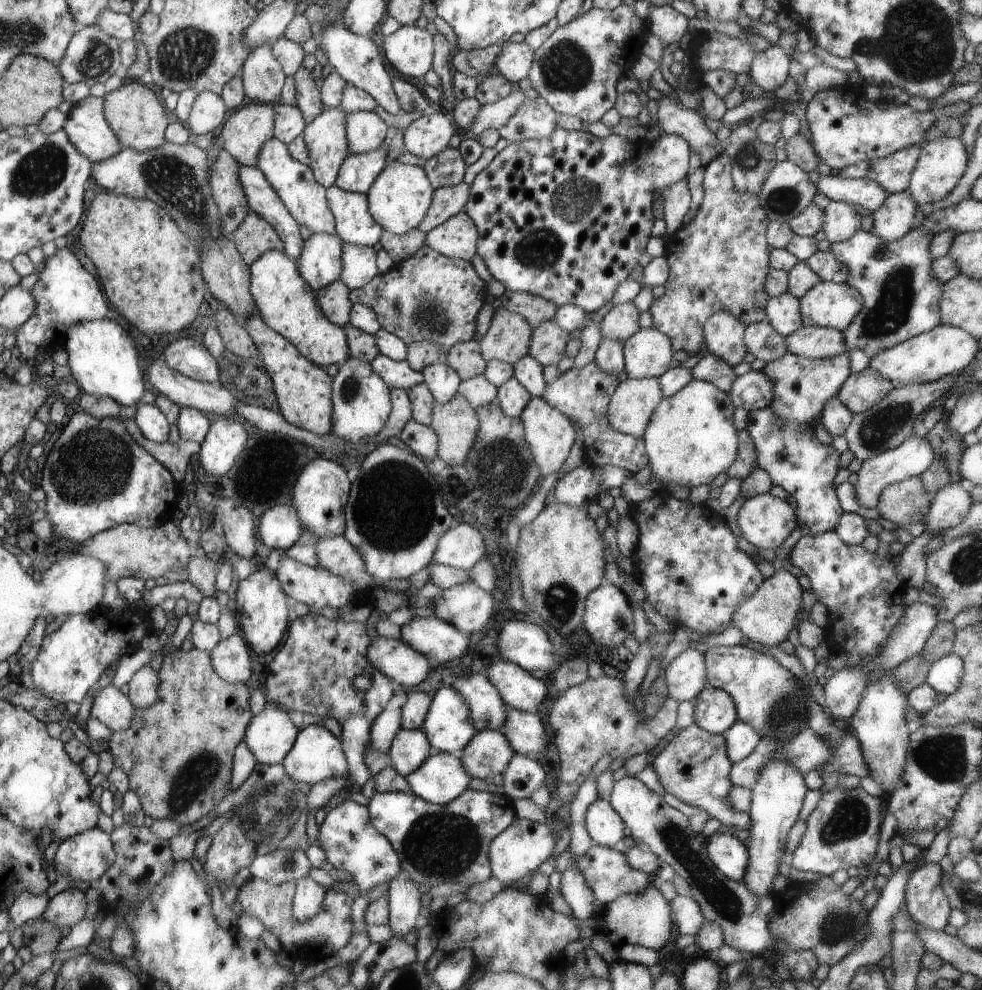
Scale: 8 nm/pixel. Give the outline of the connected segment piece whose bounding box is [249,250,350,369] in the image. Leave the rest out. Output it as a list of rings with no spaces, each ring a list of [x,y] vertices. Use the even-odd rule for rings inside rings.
[[[270,250],[263,256],[260,256],[258,260],[252,262],[249,270],[251,274],[250,293],[254,300],[254,305],[259,315],[263,318],[264,323],[271,330],[283,335],[286,340],[296,346],[296,350],[304,358],[312,360],[317,366],[323,367],[324,369],[330,366],[330,364],[340,366],[346,362],[346,358],[348,358],[348,354],[350,353],[350,344],[347,343],[347,332],[344,331],[344,327],[332,323],[323,314],[319,306],[318,296],[308,286],[303,275],[300,274],[299,267],[294,259],[290,259],[285,252],[280,252],[280,250]]]

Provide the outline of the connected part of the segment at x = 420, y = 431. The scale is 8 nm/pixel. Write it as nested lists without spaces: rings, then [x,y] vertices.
[[[411,419],[399,435],[398,438],[412,450],[412,453],[422,456],[427,463],[436,458],[439,438],[436,438],[435,431],[431,426],[423,426],[422,423]]]

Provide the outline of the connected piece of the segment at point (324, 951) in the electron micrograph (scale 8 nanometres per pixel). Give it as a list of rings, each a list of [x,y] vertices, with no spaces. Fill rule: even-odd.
[[[252,878],[252,880],[248,880],[246,886],[239,889],[237,901],[242,906],[244,913],[256,916],[260,920],[262,929],[272,932],[280,940],[282,950],[294,959],[304,962],[328,959],[340,948],[344,948],[352,936],[352,928],[354,928],[352,921],[353,899],[347,893],[326,890],[326,897],[320,913],[308,922],[298,922],[293,915],[296,895],[295,881],[273,886],[264,880]]]

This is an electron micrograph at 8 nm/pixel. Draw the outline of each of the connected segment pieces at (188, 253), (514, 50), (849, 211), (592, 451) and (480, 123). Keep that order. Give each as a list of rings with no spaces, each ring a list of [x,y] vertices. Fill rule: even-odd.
[[[111,191],[97,192],[85,212],[80,244],[94,263],[108,304],[112,304],[121,321],[144,334],[178,334],[198,318],[198,308],[206,294],[206,284],[200,276],[200,258],[191,238],[162,207],[146,199],[116,195]]]
[[[507,42],[503,52],[496,58],[494,72],[510,82],[519,83],[529,76],[535,60],[536,52],[526,42]]]
[[[831,201],[824,208],[822,231],[830,243],[845,242],[861,230],[862,217],[852,205],[841,201]]]
[[[592,360],[590,364],[586,364],[582,368],[573,367],[567,372],[562,372],[554,382],[547,384],[543,398],[580,426],[585,453],[596,468],[598,466],[618,466],[636,474],[649,464],[644,438],[635,438],[611,428],[608,414],[611,400],[619,388],[620,380],[616,380],[616,376],[612,376],[600,368],[602,366],[598,366],[598,362]]]
[[[520,89],[508,94],[506,98],[501,99],[499,102],[482,105],[482,110],[478,112],[478,116],[474,118],[472,128],[468,128],[468,131],[470,131],[470,134],[478,136],[480,132],[488,128],[499,130],[526,104],[528,99],[523,90]]]

